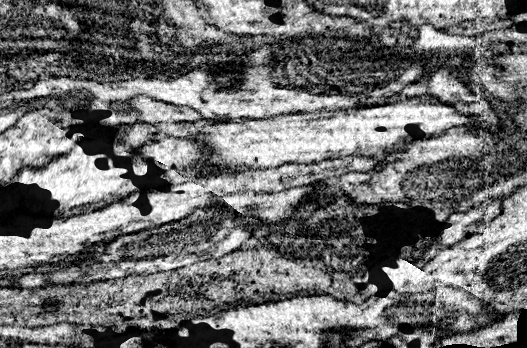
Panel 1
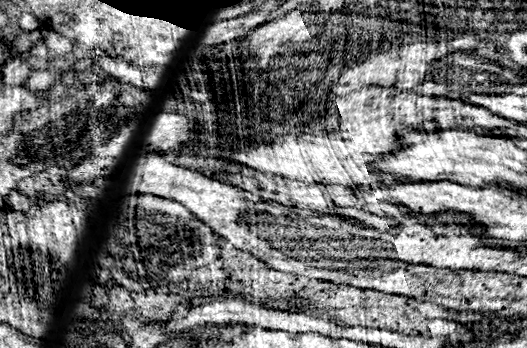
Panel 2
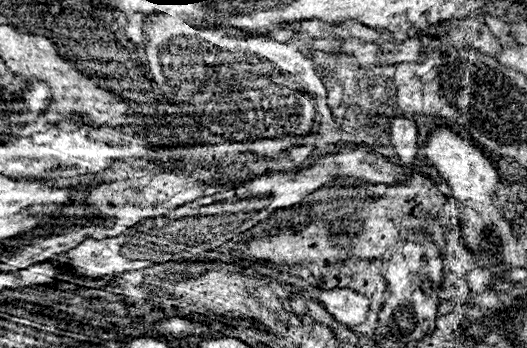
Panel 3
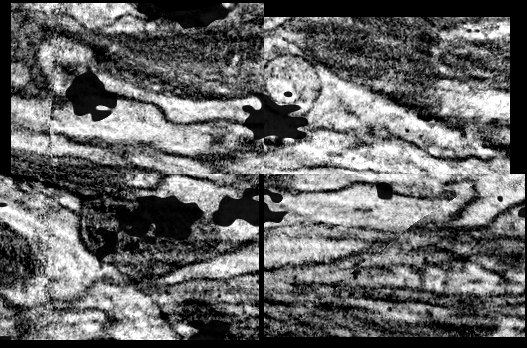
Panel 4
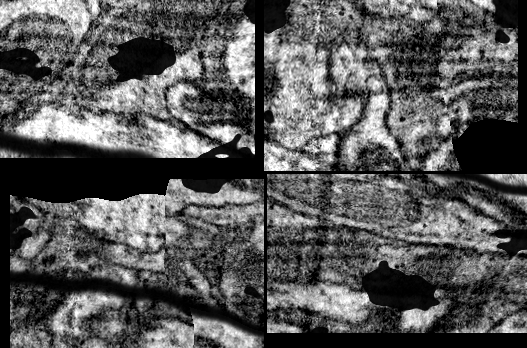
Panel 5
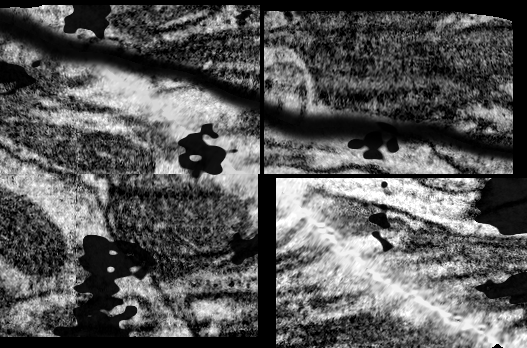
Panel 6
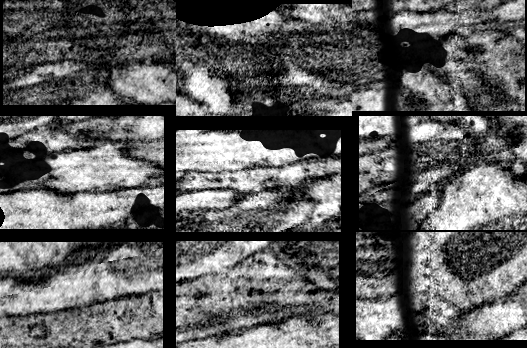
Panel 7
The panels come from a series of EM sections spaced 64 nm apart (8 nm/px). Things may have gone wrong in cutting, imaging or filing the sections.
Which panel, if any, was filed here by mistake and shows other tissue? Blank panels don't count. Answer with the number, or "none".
none

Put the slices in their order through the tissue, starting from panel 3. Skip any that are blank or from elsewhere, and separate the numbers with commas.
3, 5, 2, 7, 1, 6, 4

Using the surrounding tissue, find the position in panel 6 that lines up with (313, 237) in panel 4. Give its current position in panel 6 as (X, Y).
(341, 218)

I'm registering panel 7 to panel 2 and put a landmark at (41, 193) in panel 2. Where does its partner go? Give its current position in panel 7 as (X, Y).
(485, 168)

